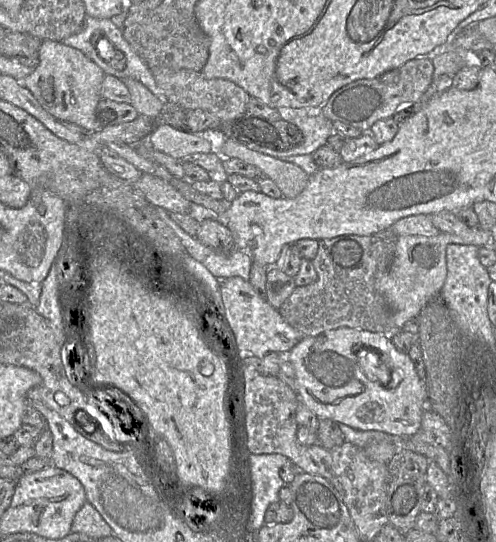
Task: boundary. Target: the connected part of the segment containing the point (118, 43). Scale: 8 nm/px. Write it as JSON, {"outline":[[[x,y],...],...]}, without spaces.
{"outline":[[[88,17],[82,29],[62,41],[64,45],[80,50],[86,57],[95,62],[105,74],[113,75],[119,79],[132,78],[141,82],[156,97],[166,101],[162,89],[160,89],[147,64],[132,50],[130,44],[125,40],[122,29],[111,19]]]}

